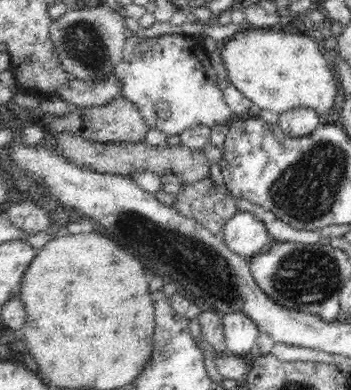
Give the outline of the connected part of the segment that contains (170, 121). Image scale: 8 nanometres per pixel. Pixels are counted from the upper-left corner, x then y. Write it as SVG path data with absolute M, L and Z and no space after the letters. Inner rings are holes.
M137 33L126 38L122 60L116 65L114 74L123 85L123 96L139 110L148 130L159 130L167 137L180 136L193 126L211 128L234 118L218 86L216 71L211 67L208 40L201 36L167 34L146 39L149 50L138 53L135 47L142 40L143 36Z

